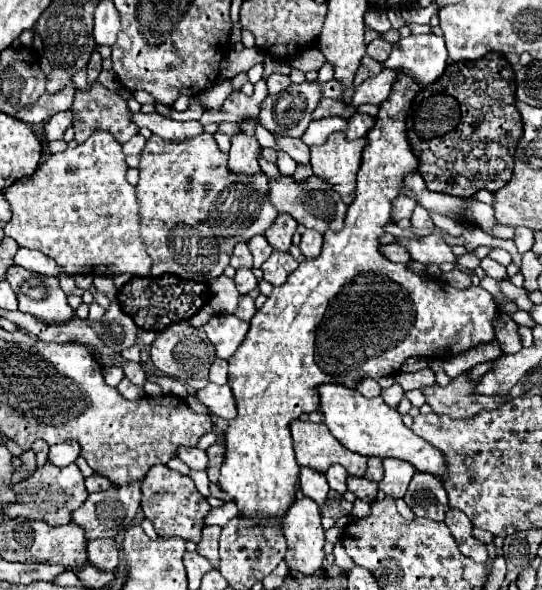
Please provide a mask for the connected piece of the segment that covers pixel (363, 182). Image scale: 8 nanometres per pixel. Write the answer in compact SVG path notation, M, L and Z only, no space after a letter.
M397 72L393 94L381 102L375 126L367 134L367 146L357 174L357 196L347 210L345 226L339 232L325 232L319 258L301 262L283 286L273 286L263 308L251 318L251 328L243 344L229 358L227 384L237 402L237 416L229 420L225 430L225 456L217 484L233 498L239 516L267 522L271 518L283 518L295 502L301 468L295 460L289 422L303 412L315 412L319 408L317 388L321 384L331 382L355 388L359 380L379 380L381 376L399 372L401 364L411 356L443 362L479 344L495 342L493 322L499 306L487 290L473 284L459 290L447 282L431 280L427 274L411 272L407 264L387 260L379 250L379 238L385 234L385 226L393 222L393 200L403 196L403 178L415 174L415 166L419 164L417 154L407 142L407 114L413 110L417 92L421 92L421 86L405 72Z

